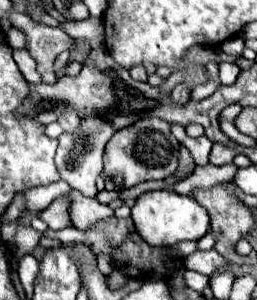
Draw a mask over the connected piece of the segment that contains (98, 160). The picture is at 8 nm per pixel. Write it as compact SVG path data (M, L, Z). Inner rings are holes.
M86 115L80 119L80 127L74 133L62 133L58 137L58 151L54 157L58 173L72 189L82 189L82 194L86 197L93 198L98 193L96 180L102 173L104 145L110 141L114 131L116 129L114 125L110 125L110 121L98 115Z

